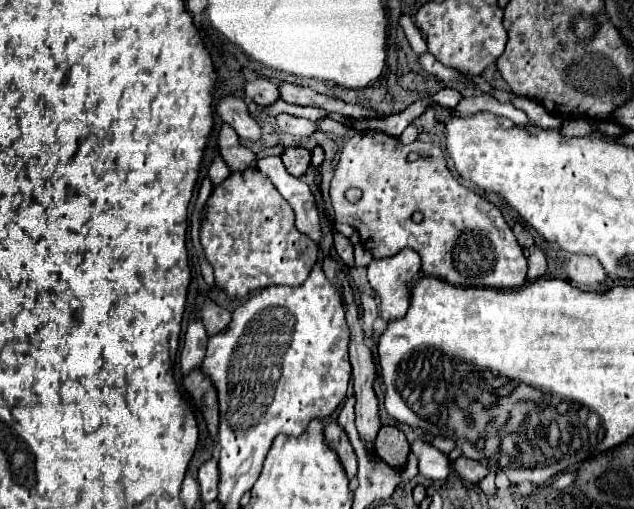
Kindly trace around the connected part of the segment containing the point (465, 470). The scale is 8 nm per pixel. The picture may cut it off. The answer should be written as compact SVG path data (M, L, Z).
M459 456L455 462L453 462L453 470L463 478L467 480L469 484L479 484L485 476L487 476L487 468L475 460L469 460L465 456Z

